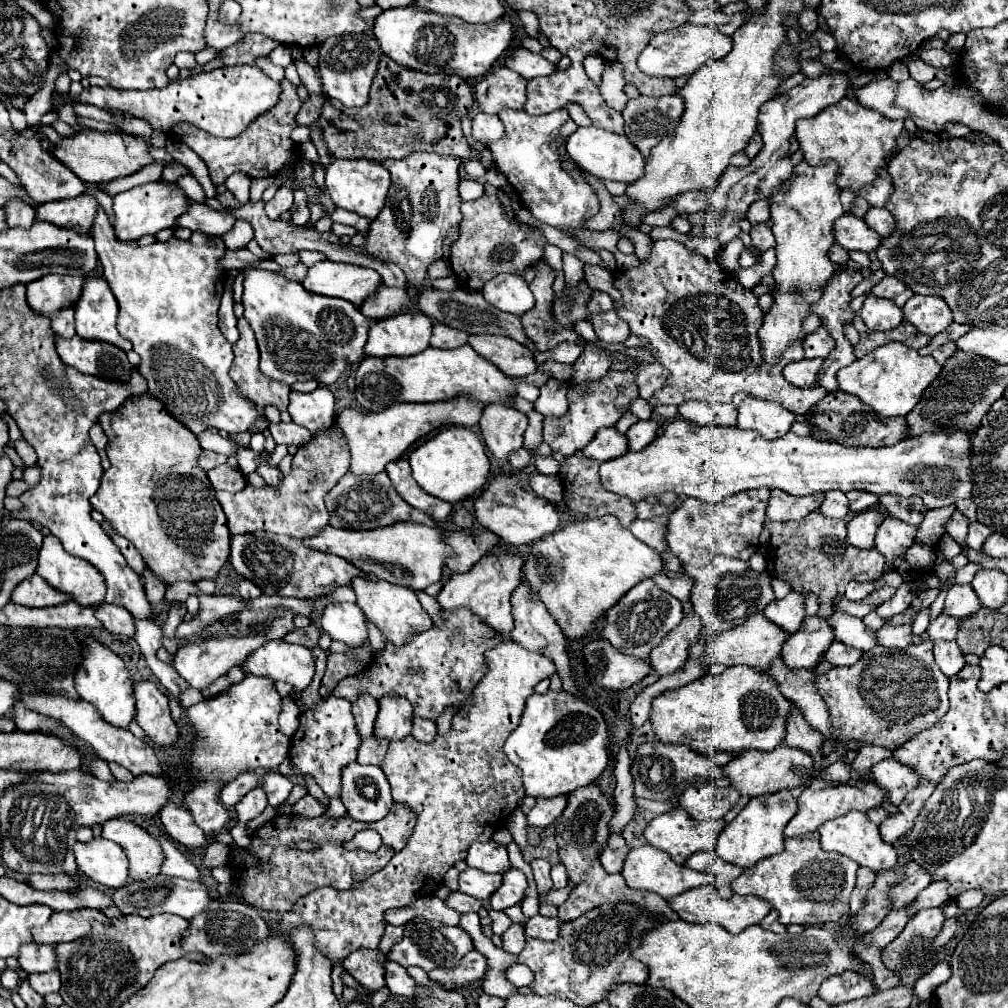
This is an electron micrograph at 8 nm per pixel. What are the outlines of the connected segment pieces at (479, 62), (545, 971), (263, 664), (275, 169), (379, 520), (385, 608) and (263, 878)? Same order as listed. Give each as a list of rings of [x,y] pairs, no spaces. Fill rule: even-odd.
[[[405,6],[383,10],[375,18],[373,34],[381,50],[405,68],[425,74],[447,70],[461,78],[477,78],[485,76],[493,62],[509,48],[513,40],[513,26],[503,18],[489,24],[469,24],[457,16],[441,16],[417,6]]]
[[[605,904],[585,912],[577,920],[563,922],[559,938],[553,942],[527,938],[519,962],[533,970],[535,980],[529,988],[535,994],[553,994],[579,1006],[591,1006],[605,1000],[617,984],[643,984],[647,980],[647,968],[633,960],[631,950],[639,946],[641,932],[655,926],[659,926],[659,920],[639,912],[633,904]]]
[[[269,640],[257,648],[241,668],[247,674],[283,680],[295,690],[303,690],[313,680],[315,658],[305,646],[289,644],[285,640]]]
[[[281,80],[279,102],[271,110],[267,110],[265,114],[255,118],[243,134],[229,138],[229,140],[217,138],[205,130],[197,130],[197,126],[187,124],[187,122],[183,122],[181,126],[175,126],[173,134],[203,158],[203,162],[209,168],[213,184],[223,184],[225,178],[235,172],[247,174],[253,180],[269,178],[269,176],[279,174],[289,164],[291,154],[297,148],[297,144],[291,140],[291,132],[297,126],[295,116],[297,116],[299,108],[301,108],[301,98],[297,96],[297,88],[289,80]]]
[[[347,472],[337,486],[325,496],[325,508],[329,512],[329,524],[333,528],[347,528],[347,530],[375,530],[375,528],[385,528],[397,522],[419,522],[425,526],[435,526],[437,522],[421,512],[421,510],[413,510],[413,506],[409,506],[393,488],[387,472],[379,472],[379,474],[361,474],[355,476],[351,472]]]
[[[355,578],[353,580],[353,590],[357,594],[357,604],[365,612],[367,620],[373,622],[383,638],[391,642],[393,646],[401,646],[401,640],[407,640],[411,634],[419,634],[423,630],[429,630],[433,626],[433,620],[429,614],[423,610],[423,606],[417,600],[417,594],[409,588],[389,584],[385,580],[365,580],[365,578]]]
[[[393,802],[389,814],[379,822],[357,822],[349,818],[347,814],[341,818],[301,818],[297,814],[279,814],[259,826],[251,834],[251,844],[245,850],[233,852],[227,868],[233,874],[233,882],[239,882],[243,888],[243,900],[259,910],[267,912],[287,912],[291,906],[305,894],[313,892],[321,886],[331,886],[337,890],[349,890],[355,882],[369,878],[377,870],[381,870],[395,854],[401,850],[409,836],[413,834],[417,822],[417,814],[401,802]],[[373,829],[379,832],[383,844],[377,852],[365,852],[365,850],[345,850],[343,842],[353,840],[357,832]],[[307,840],[317,846],[313,852],[301,852],[291,850],[291,842]]]

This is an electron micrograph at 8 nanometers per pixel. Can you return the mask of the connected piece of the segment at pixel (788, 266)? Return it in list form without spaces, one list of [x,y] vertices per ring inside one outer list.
[[[801,162],[793,168],[793,176],[785,182],[785,186],[771,196],[771,230],[777,240],[777,266],[773,270],[773,278],[779,288],[773,292],[775,306],[765,316],[765,322],[759,330],[763,358],[767,364],[779,362],[779,356],[789,346],[789,342],[801,338],[801,322],[809,314],[811,302],[819,298],[821,288],[835,272],[835,264],[827,258],[827,252],[835,242],[833,222],[843,214],[835,174],[835,164],[809,166],[807,162]]]

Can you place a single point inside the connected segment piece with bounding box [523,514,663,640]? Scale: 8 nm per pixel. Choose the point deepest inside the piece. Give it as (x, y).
(585, 568)

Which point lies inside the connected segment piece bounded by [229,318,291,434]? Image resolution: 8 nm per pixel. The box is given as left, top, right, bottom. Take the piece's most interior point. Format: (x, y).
(252, 383)

